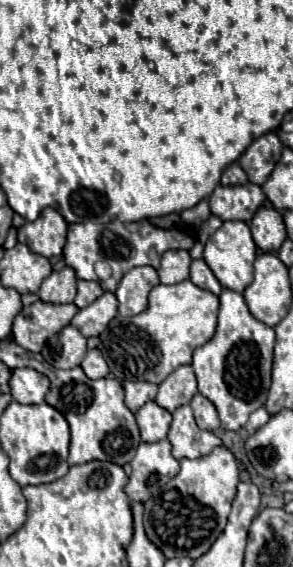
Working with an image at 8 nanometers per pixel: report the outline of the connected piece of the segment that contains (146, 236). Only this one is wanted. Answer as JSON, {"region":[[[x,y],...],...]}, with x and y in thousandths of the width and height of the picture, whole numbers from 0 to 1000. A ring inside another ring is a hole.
{"region":[[[403,388],[375,392],[375,395],[314,395],[314,392],[287,392],[287,395],[239,395],[232,399],[232,423],[218,434],[218,459],[225,469],[239,469],[266,490],[280,494],[341,494],[321,469],[328,462],[355,462],[375,469],[382,483],[369,494],[341,494],[348,508],[362,515],[389,515],[403,497],[416,494],[416,487],[457,473],[457,469],[546,469],[546,451],[567,441],[594,441],[594,437],[655,437],[655,420],[614,406],[560,406],[560,402],[532,402],[519,399],[505,388],[485,388],[471,395],[471,409],[464,409],[464,395],[416,395]],[[526,434],[532,441],[532,455],[505,451],[505,441]]]}

